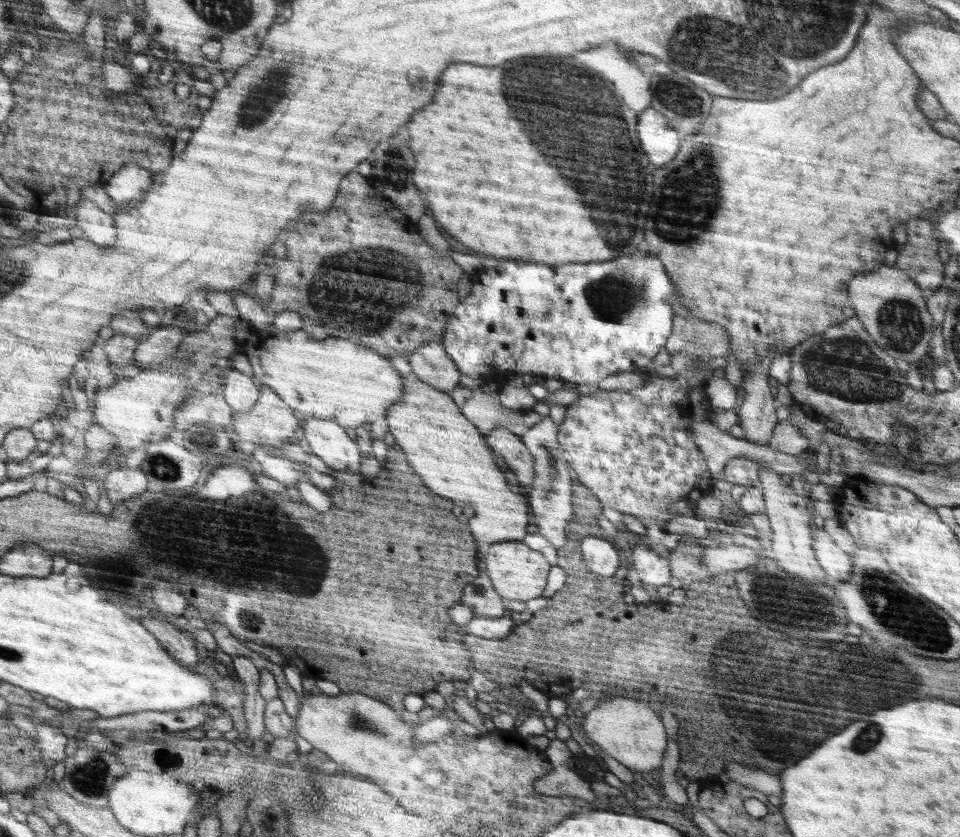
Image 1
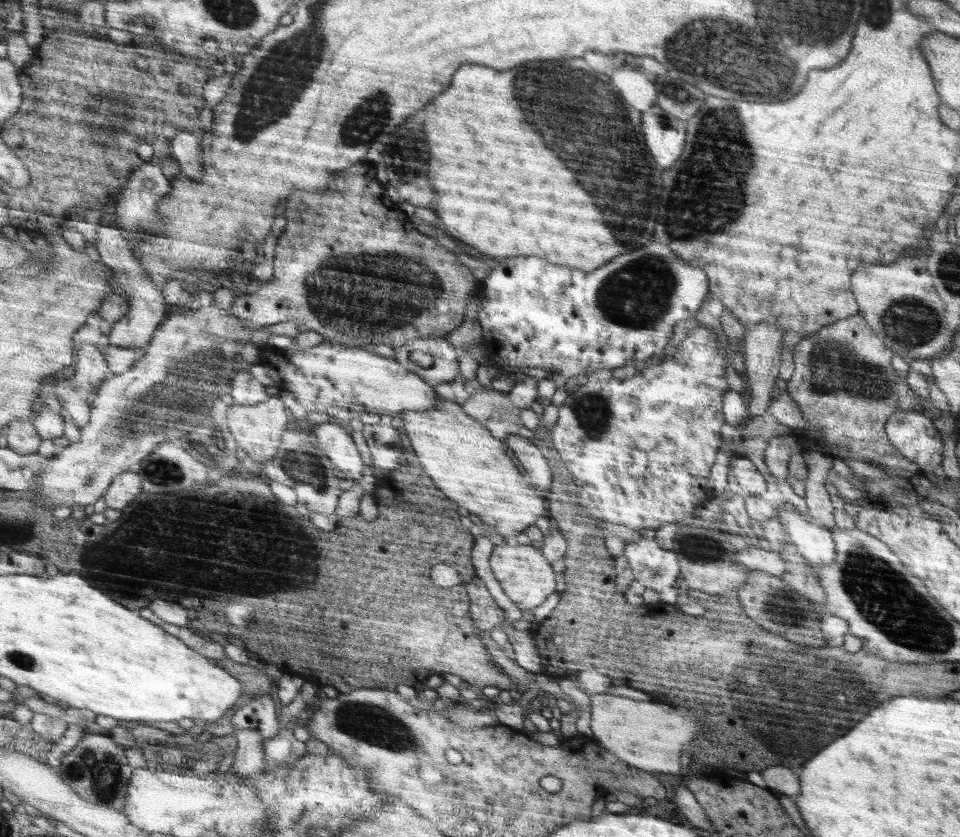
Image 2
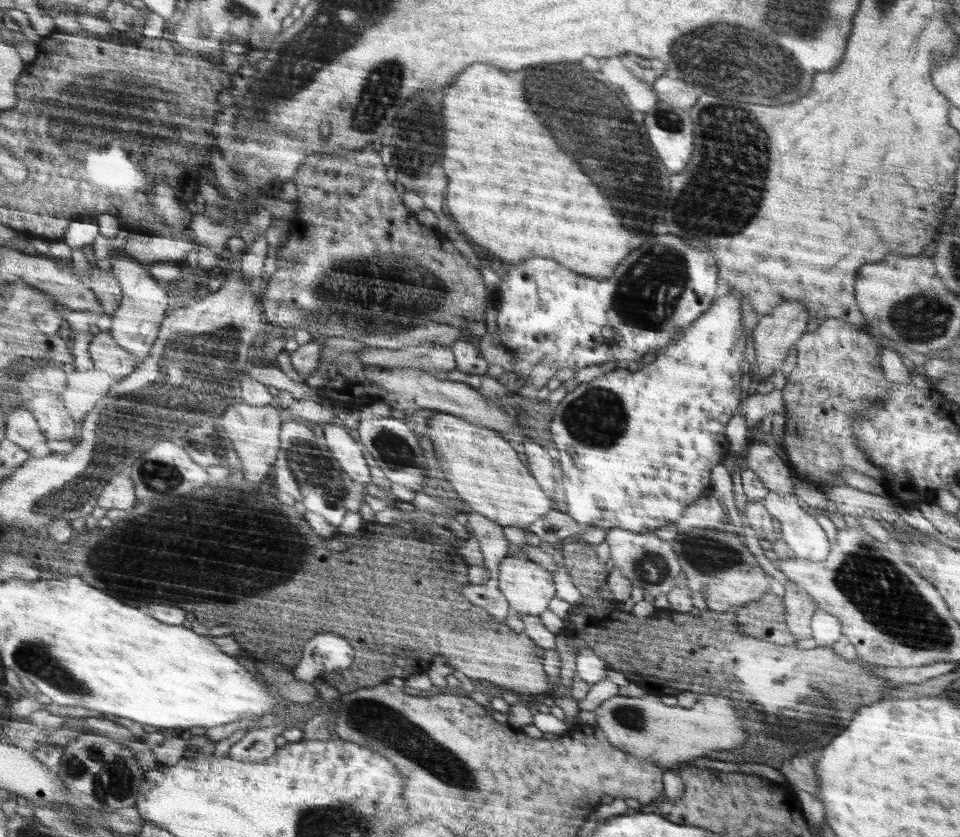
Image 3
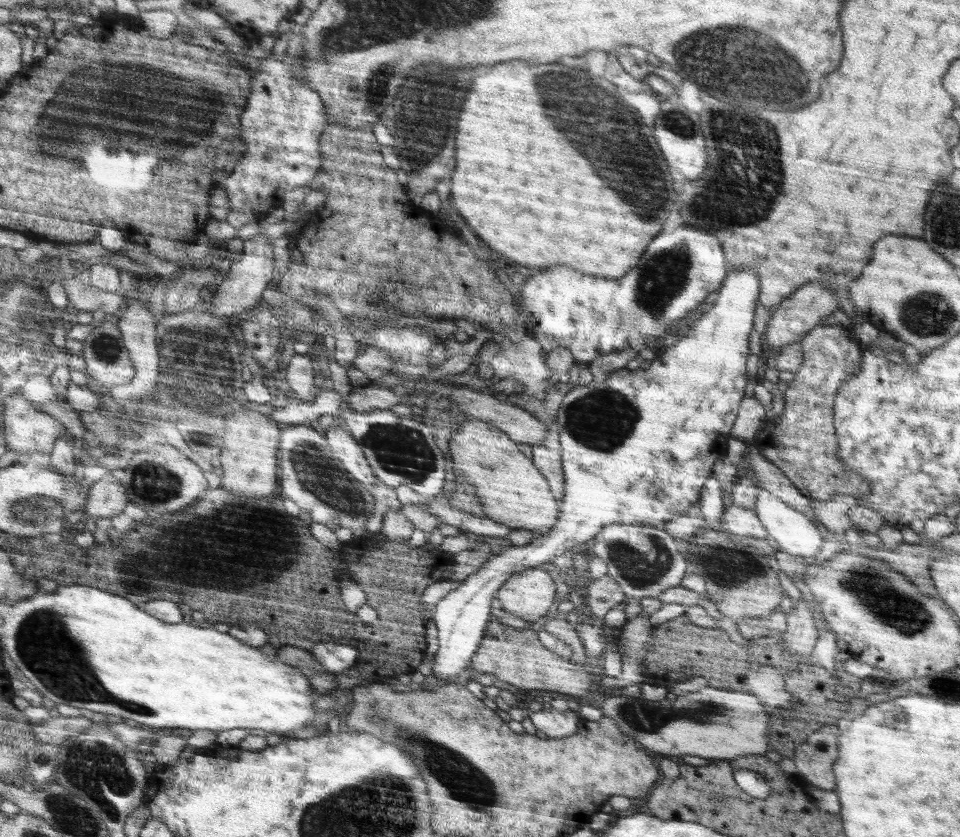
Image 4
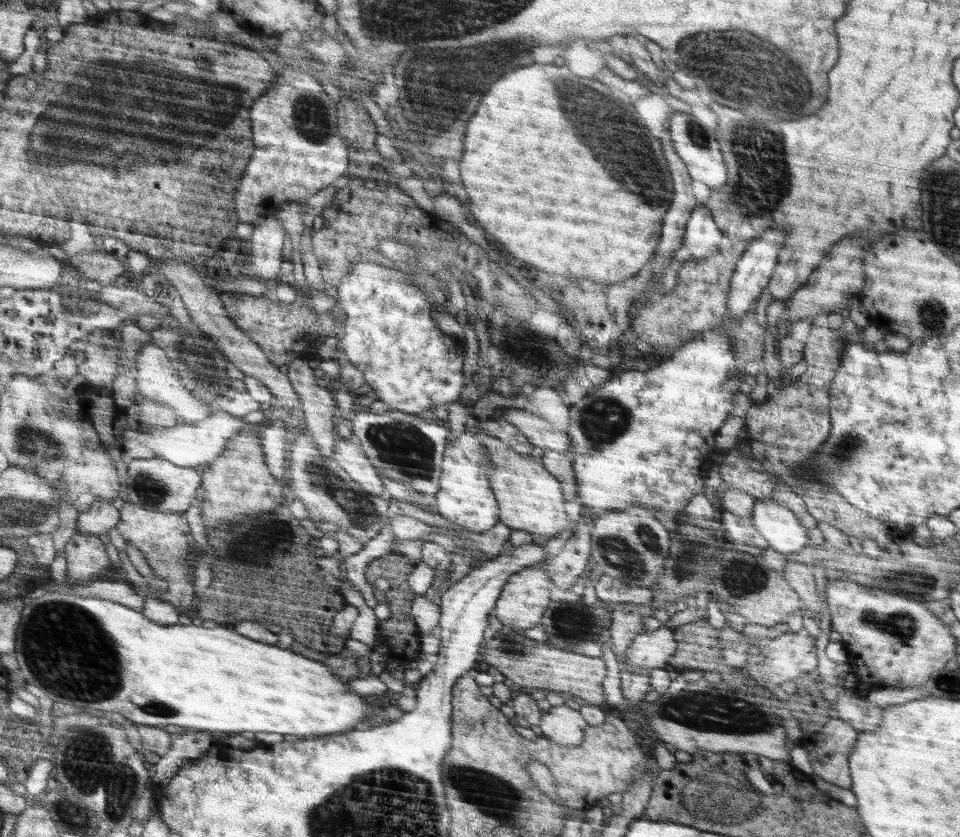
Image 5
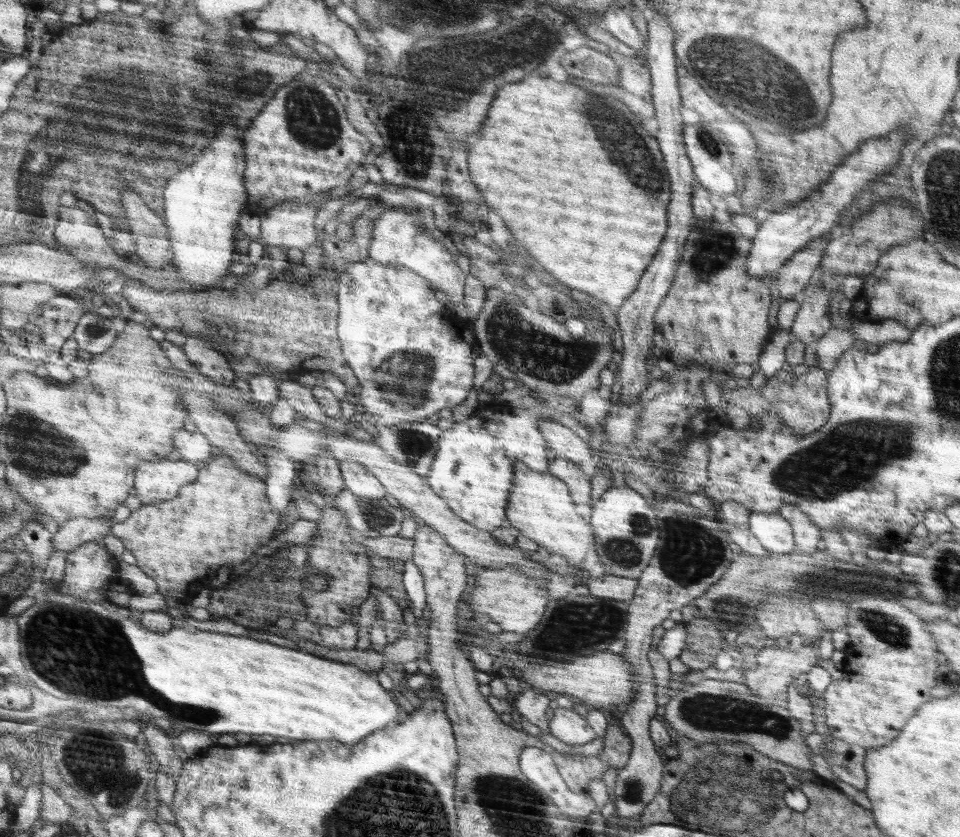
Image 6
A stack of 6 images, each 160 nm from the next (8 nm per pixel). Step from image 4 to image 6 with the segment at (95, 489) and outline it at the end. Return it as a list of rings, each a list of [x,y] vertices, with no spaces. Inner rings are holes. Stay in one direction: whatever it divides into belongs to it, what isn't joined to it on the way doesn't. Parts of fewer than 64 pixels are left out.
[[[77,517],[66,521],[58,527],[58,531],[53,534],[52,551],[62,551],[66,553],[78,550],[82,544],[88,544],[92,541],[101,541],[106,535],[111,532],[111,518],[98,518],[92,520],[84,517]]]

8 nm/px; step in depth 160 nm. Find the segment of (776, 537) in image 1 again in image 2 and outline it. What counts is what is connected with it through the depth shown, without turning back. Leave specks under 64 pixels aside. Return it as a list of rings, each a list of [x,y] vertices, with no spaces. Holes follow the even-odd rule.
[[[788,540],[786,544],[788,544],[788,546],[780,550],[780,556],[782,556],[784,562],[788,562],[788,568],[790,568],[790,566],[792,566],[792,568],[782,574],[782,580],[784,580],[788,586],[794,588],[795,592],[800,592],[802,596],[806,596],[806,598],[808,598],[812,604],[816,604],[818,610],[820,610],[820,606],[826,604],[826,594],[824,594],[824,590],[822,590],[816,574],[814,574],[814,571],[810,568],[810,564],[798,554],[796,546],[794,546],[790,540]]]

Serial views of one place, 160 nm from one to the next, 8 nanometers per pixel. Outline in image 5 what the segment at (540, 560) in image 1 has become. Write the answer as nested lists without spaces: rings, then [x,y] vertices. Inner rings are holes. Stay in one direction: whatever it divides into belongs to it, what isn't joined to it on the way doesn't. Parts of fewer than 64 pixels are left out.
[[[528,567],[512,575],[504,586],[499,599],[496,601],[493,615],[496,616],[506,631],[522,632],[540,622],[546,606],[550,604],[550,588],[552,581],[542,568]]]

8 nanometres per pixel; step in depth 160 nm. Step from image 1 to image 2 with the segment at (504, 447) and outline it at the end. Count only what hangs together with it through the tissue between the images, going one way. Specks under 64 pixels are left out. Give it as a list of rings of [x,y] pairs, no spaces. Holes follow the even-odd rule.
[[[510,435],[505,439],[516,460],[522,464],[522,468],[526,468],[530,483],[534,484],[535,488],[548,491],[552,482],[552,472],[540,449],[523,436]]]

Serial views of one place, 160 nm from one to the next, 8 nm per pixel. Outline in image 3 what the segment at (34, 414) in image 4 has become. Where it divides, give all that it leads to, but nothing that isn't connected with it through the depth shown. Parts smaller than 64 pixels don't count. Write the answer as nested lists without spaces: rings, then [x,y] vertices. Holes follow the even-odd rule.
[[[16,408],[14,414],[10,414],[7,438],[27,451],[36,445],[47,442],[47,438],[43,435],[32,412],[28,412],[24,408]]]

